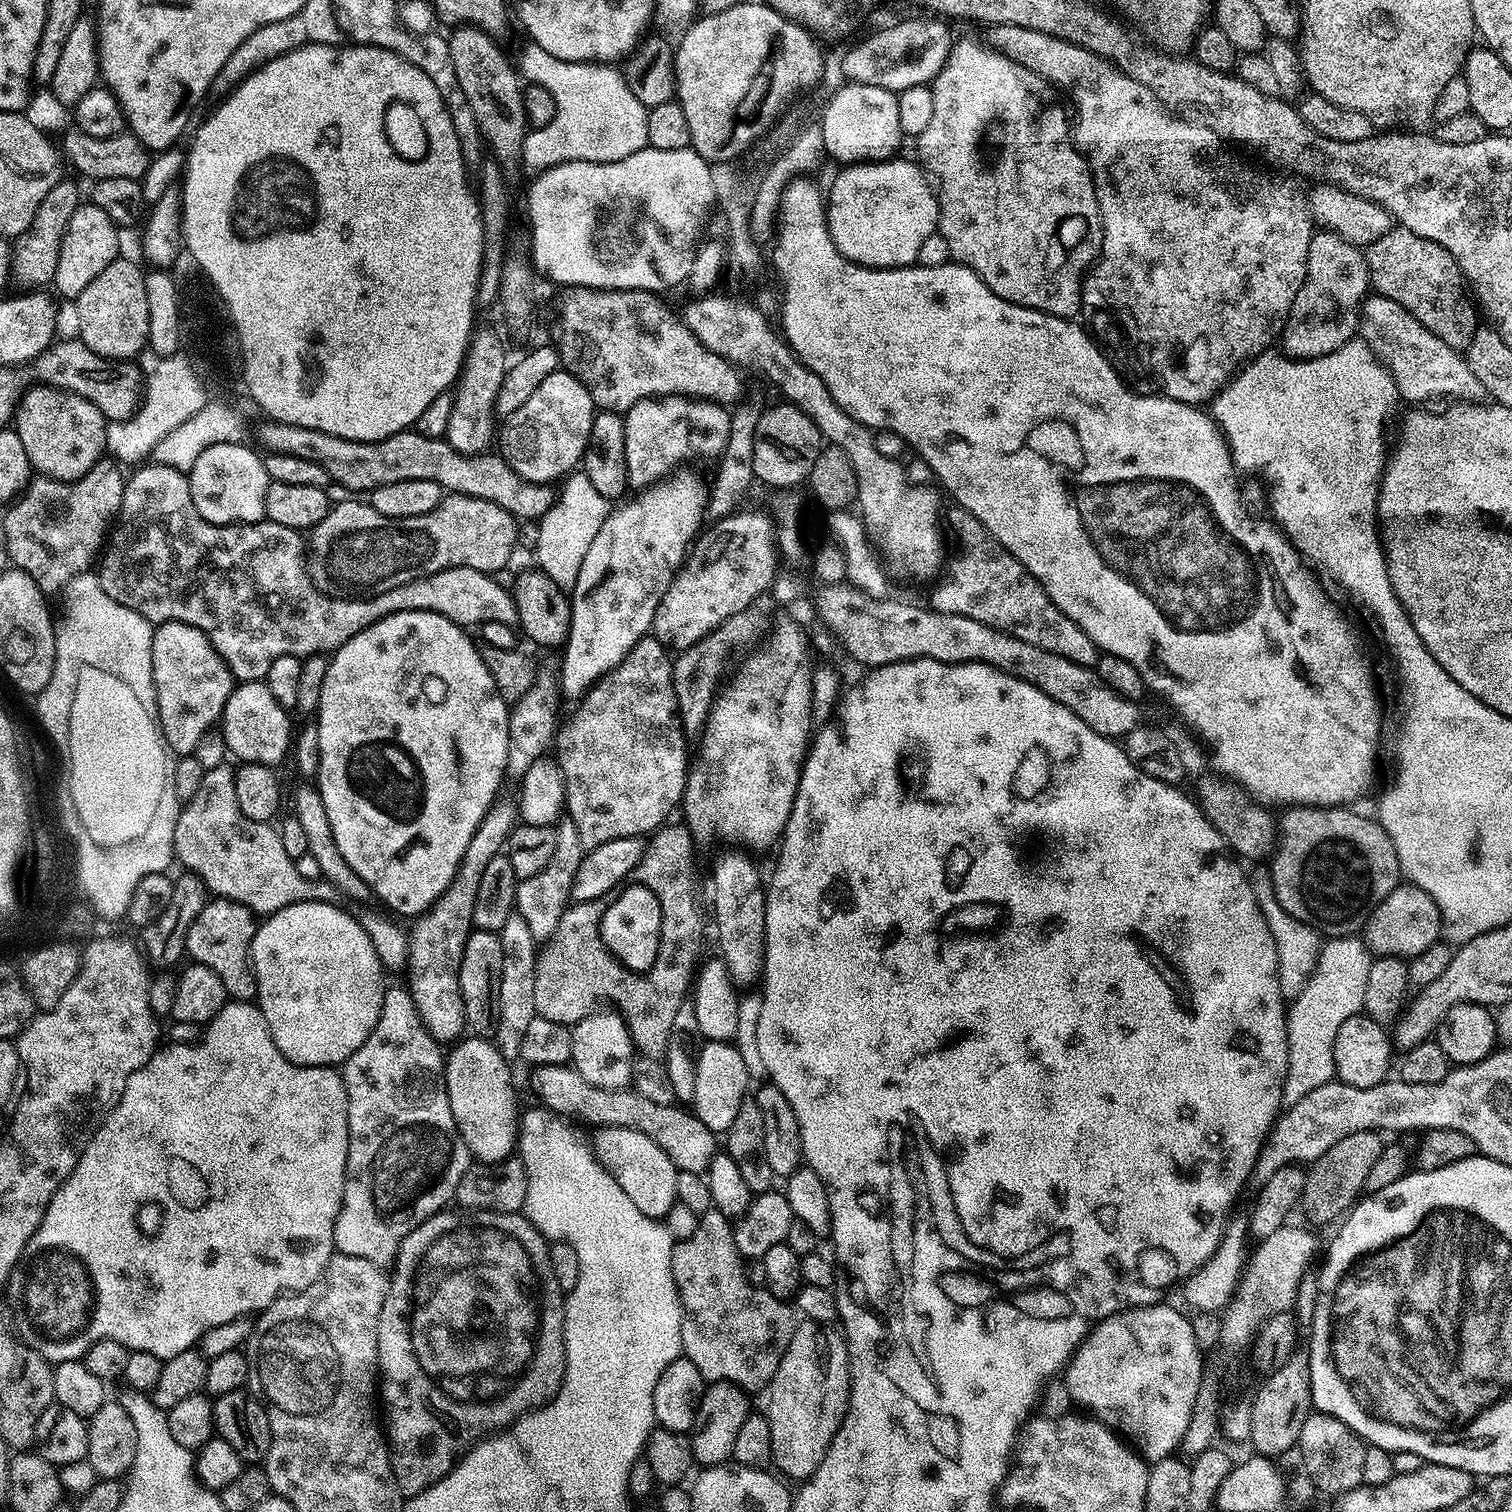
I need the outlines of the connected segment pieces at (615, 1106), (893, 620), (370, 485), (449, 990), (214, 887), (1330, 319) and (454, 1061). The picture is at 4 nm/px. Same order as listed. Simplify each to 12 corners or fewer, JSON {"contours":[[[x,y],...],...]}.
{"contours":[[[575,1067],[531,1072],[549,1112],[638,1130],[679,1171],[707,1173],[717,1133],[695,1112],[631,1087],[599,1088]],[[848,582],[825,626],[869,669],[989,664],[1090,730],[1123,738],[1139,707],[1095,670],[1022,638]],[[271,418],[265,453],[322,466],[348,494],[438,482],[539,521],[551,483],[521,480],[499,454],[465,456],[415,430],[347,440]],[[490,808],[450,886],[408,932],[406,987],[441,1045],[465,1035],[458,982],[483,871],[517,823]],[[225,762],[181,807],[172,851],[253,914],[341,894],[306,882]],[[1313,231],[1283,355],[1317,360],[1357,335],[1364,252]],[[488,1038],[447,1053],[450,1110],[469,1153],[517,1151],[522,1104]]]}

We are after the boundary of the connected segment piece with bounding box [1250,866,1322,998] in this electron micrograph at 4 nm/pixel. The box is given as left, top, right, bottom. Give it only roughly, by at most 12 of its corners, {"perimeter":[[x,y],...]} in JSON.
{"perimeter":[[1267,867],[1250,872],[1270,928],[1280,993],[1295,998],[1315,970],[1321,933],[1282,910]]}

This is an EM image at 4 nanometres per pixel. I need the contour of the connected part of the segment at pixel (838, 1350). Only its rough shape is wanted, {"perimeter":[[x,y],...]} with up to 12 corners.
{"perimeter":[[801,1319],[766,1389],[772,1464],[803,1482],[848,1413],[843,1335]]}

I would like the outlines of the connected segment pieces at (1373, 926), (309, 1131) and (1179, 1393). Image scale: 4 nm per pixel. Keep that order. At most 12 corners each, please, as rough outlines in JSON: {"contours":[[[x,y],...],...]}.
{"contours":[[[1401,882],[1370,914],[1373,957],[1411,958],[1442,936],[1426,890]],[[252,1002],[157,1047],[6,1285],[53,1365],[323,1274],[348,1099]],[[1164,1303],[1099,1321],[1062,1372],[1148,1462],[1181,1447],[1206,1369]]]}

